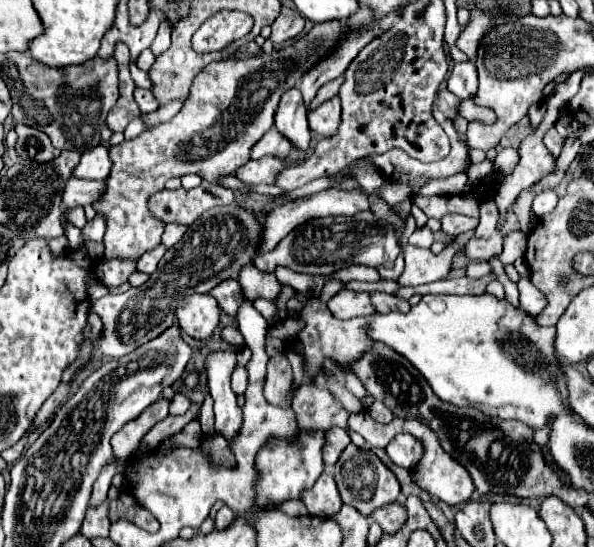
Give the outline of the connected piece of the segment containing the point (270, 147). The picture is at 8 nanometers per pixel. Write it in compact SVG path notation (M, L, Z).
M275 127L269 129L265 137L261 137L253 147L251 147L251 159L259 159L265 155L273 155L277 159L285 159L291 153L293 147L289 147L289 141L275 131Z

